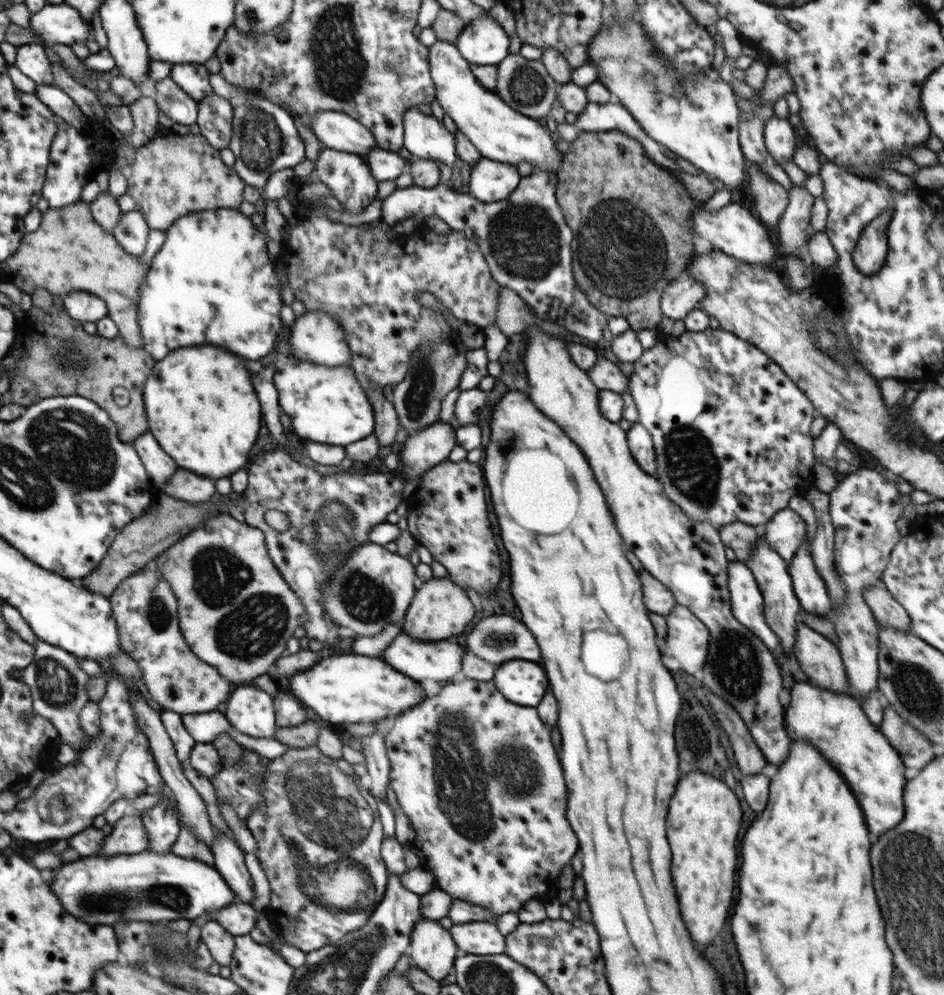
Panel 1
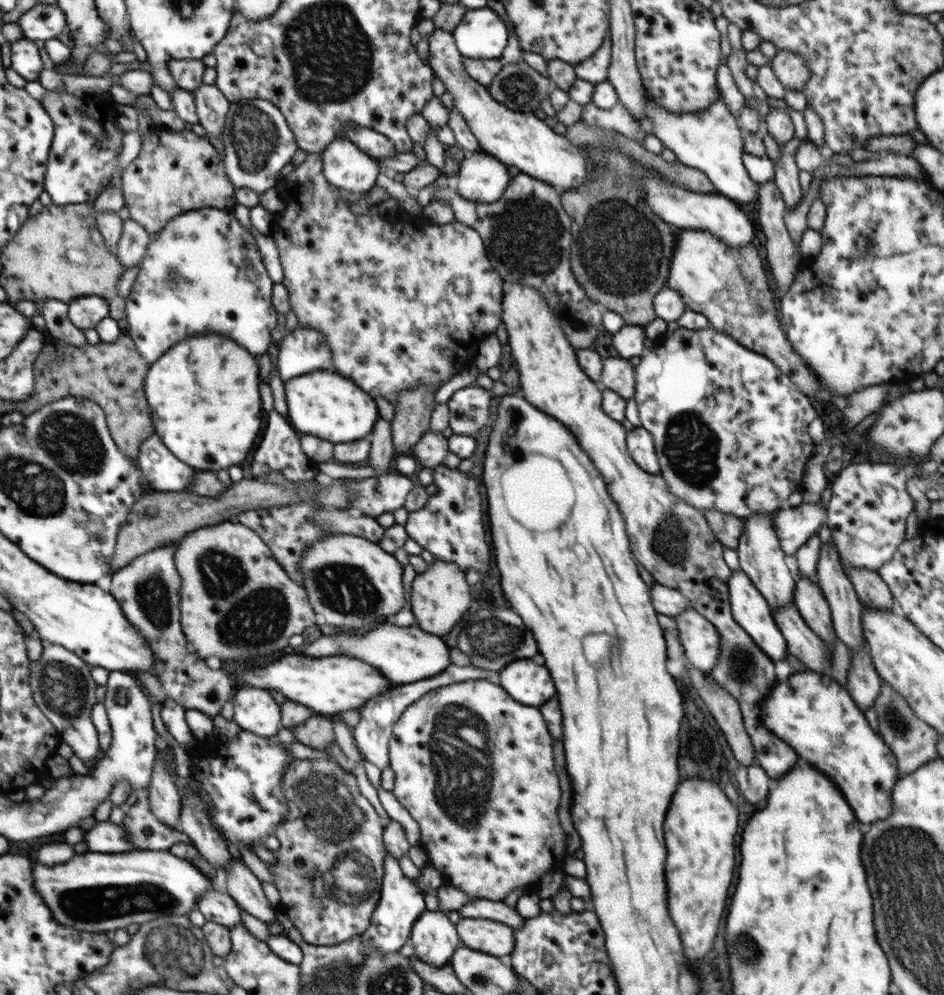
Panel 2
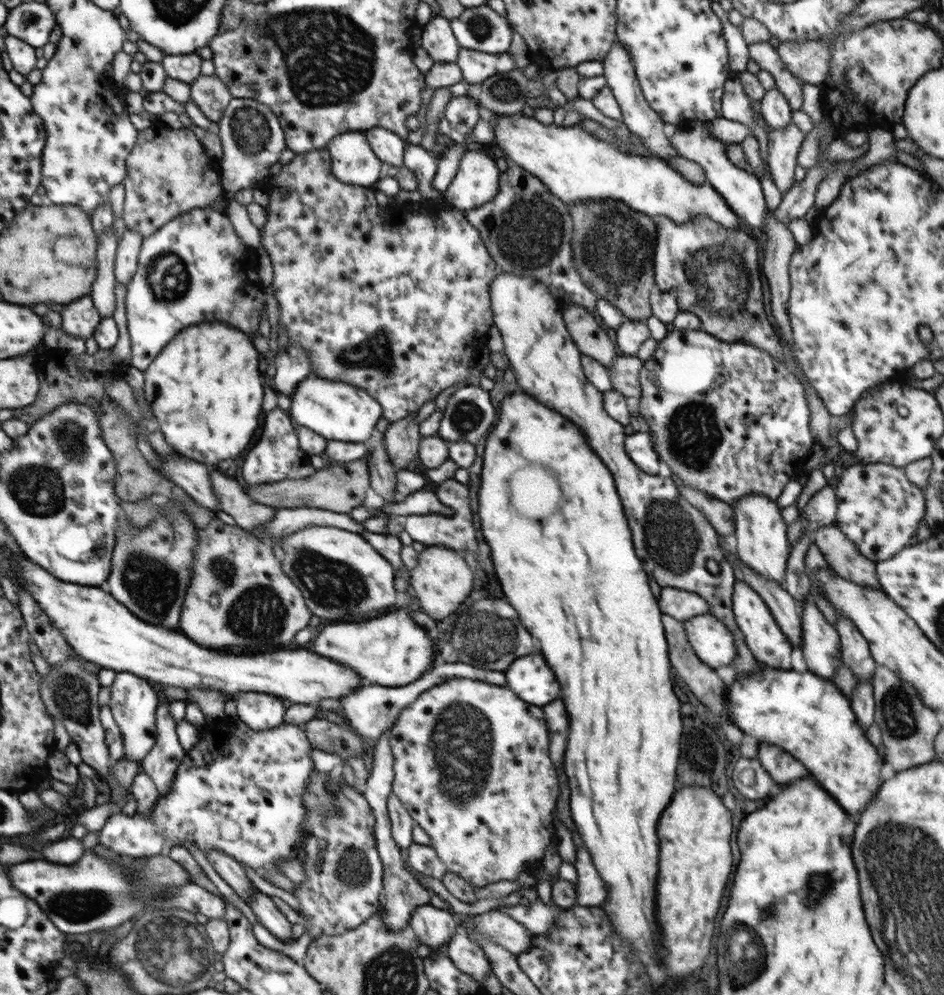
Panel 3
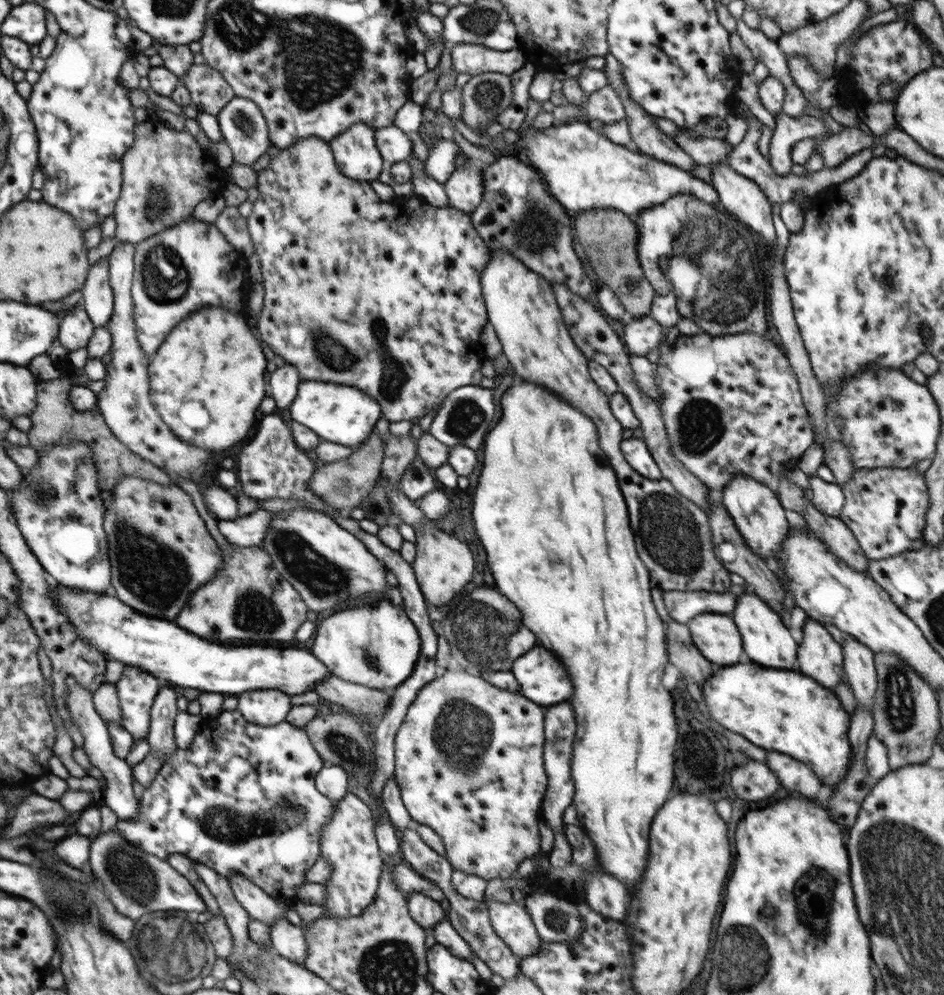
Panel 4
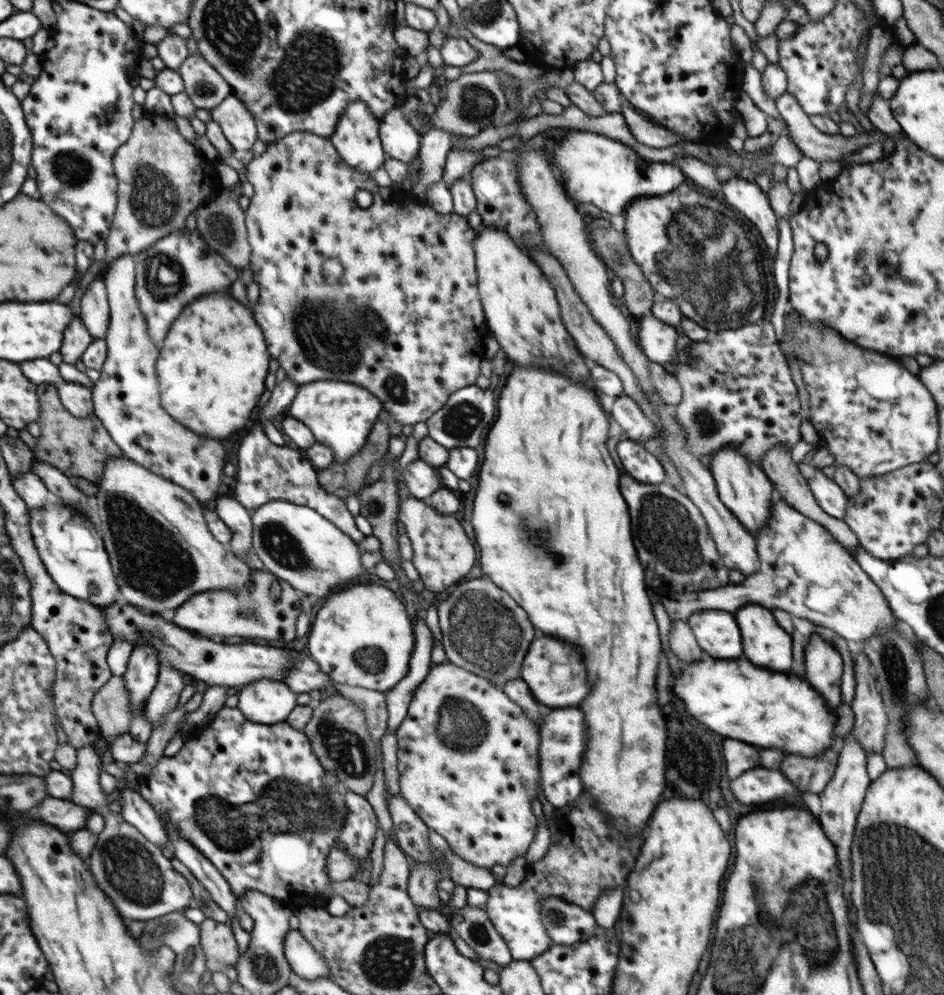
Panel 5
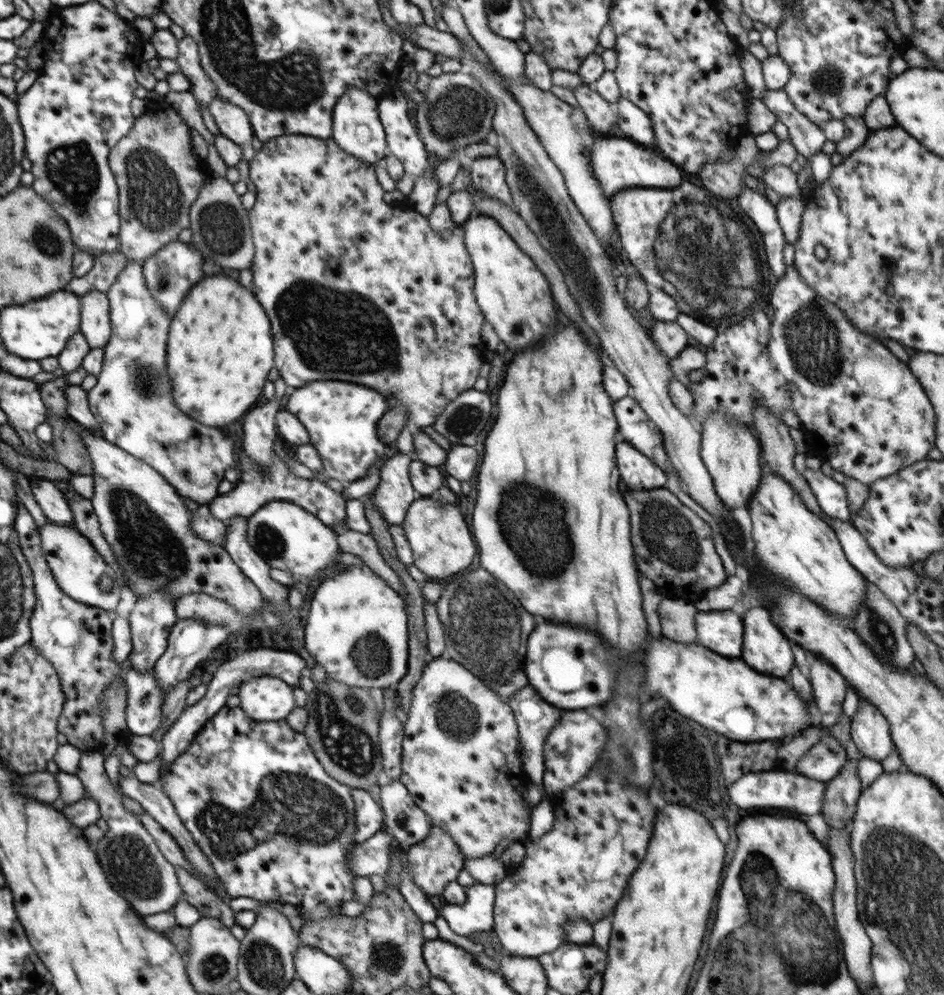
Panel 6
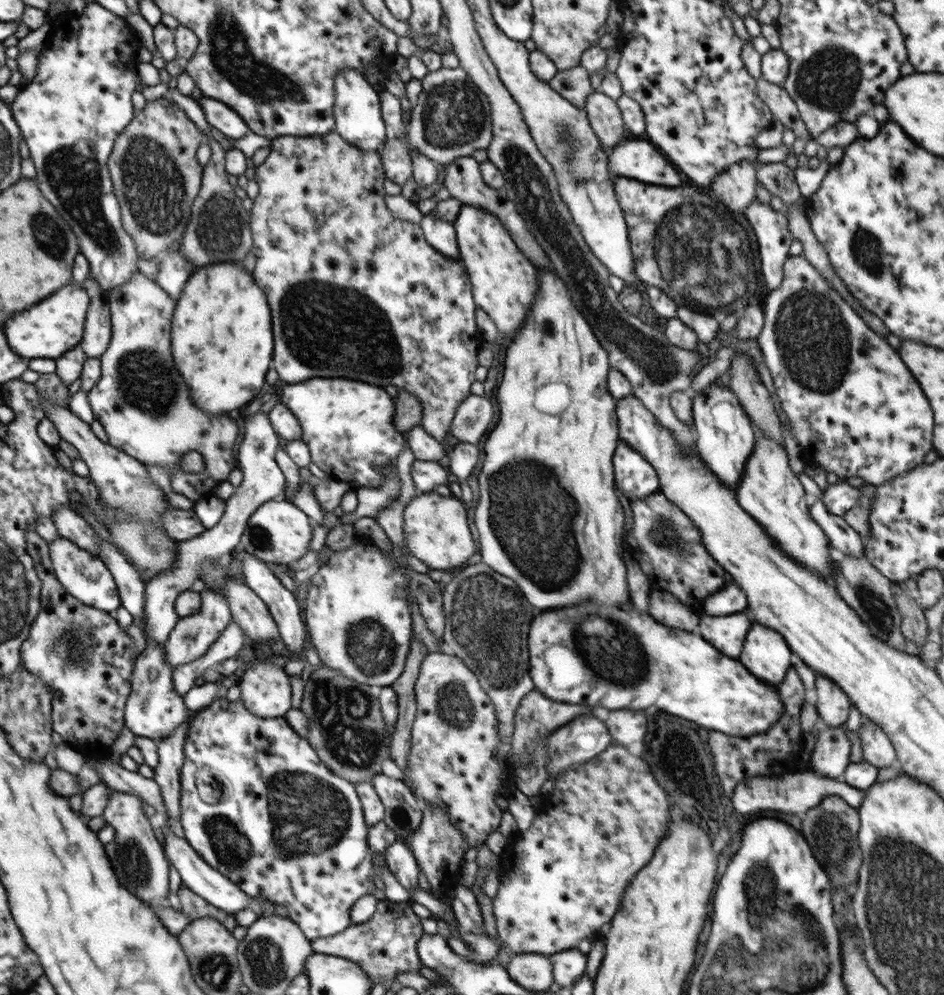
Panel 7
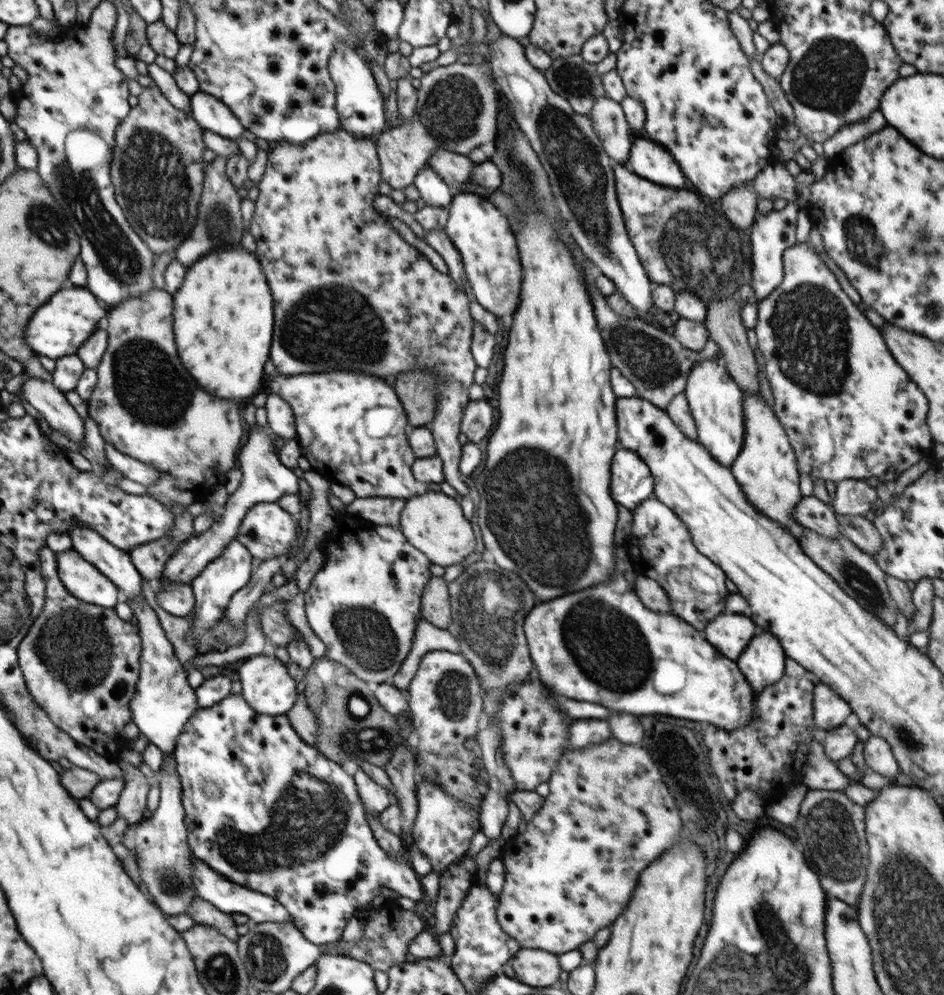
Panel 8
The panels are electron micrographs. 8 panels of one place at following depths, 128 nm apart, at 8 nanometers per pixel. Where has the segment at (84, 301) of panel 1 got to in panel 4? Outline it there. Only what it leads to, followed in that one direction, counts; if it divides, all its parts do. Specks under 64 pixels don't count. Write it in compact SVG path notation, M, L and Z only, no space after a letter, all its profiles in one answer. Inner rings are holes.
M79 302L64 318L62 318L61 335L58 336L59 344L66 350L78 350L88 346L90 337L94 334L94 324L90 322L84 304Z

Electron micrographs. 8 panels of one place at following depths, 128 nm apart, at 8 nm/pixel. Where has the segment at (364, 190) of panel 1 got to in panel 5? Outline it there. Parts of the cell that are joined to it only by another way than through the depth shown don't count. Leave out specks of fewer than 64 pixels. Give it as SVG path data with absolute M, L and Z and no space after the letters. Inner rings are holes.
M358 99L346 105L346 110L342 111L334 134L330 135L329 139L336 147L338 154L350 167L358 171L372 173L382 167L384 160L386 160L379 126L380 120L372 115L370 107L366 106L366 102Z

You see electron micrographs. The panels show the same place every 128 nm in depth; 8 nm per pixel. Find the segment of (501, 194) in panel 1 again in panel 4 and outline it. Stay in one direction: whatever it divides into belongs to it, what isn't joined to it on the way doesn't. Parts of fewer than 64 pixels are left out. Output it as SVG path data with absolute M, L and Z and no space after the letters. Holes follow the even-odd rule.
M468 160L462 168L456 169L444 184L449 207L471 213L482 201L484 193L484 168Z

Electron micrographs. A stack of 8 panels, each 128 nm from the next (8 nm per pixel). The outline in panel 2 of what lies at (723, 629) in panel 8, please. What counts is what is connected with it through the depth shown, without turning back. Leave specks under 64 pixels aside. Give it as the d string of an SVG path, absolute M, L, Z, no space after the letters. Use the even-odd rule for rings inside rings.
M690 608L674 617L678 623L680 643L686 659L698 668L709 672L720 656L720 635L708 619Z

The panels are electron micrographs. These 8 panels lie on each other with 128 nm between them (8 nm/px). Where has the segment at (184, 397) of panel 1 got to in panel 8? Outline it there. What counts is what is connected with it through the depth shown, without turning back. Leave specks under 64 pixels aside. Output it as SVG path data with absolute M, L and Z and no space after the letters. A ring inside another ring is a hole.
M240 243L230 245L230 247L222 247L214 252L210 252L208 256L196 260L190 266L190 276L186 276L186 284L182 284L182 292L180 290L173 294L173 300L176 307L173 311L173 332L178 336L178 352L182 352L182 360L186 360L186 366L190 368L190 372L194 372L194 376L198 376L198 384L202 384L202 388L206 388L206 392L218 396L218 398L230 398L230 400L242 400L252 396L264 383L264 362L268 360L270 354L270 340L272 340L272 326L274 326L274 299L266 281L266 275L262 270L262 263L254 253L246 251Z

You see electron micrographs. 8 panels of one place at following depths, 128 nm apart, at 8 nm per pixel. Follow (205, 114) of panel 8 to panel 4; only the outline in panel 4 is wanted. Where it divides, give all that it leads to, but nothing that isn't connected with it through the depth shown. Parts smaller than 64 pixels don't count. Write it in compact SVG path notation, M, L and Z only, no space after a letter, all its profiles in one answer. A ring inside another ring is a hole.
M235 95L217 114L217 119L224 142L228 144L233 154L233 160L242 163L242 165L252 166L272 146L266 118L258 105L250 99Z

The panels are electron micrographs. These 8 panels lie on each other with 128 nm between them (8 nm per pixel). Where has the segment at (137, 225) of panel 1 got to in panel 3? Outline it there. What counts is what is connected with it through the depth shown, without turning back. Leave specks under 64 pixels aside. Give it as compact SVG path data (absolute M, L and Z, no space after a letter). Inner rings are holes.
M124 230L119 238L116 249L114 274L116 282L127 285L137 271L140 247L142 246L142 234L134 230Z

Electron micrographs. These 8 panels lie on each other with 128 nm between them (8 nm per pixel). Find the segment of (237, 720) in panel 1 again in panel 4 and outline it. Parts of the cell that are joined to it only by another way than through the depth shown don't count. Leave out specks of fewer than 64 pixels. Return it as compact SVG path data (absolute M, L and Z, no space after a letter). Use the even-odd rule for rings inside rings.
M278 689L246 691L238 696L237 709L247 721L270 726L286 720L293 707L290 695Z

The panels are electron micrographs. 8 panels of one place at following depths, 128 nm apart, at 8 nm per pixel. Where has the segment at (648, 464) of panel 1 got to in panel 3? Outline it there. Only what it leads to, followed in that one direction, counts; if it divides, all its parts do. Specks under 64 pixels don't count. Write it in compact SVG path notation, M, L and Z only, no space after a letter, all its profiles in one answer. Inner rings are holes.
M645 430L633 433L625 439L625 451L630 461L634 462L638 469L645 474L659 474L659 456L654 450L654 445L650 434Z

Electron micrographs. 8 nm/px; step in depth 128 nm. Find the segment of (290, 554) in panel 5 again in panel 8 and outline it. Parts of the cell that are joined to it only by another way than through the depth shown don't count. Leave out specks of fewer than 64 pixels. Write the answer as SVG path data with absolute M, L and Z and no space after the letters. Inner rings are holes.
M258 502L244 512L235 540L250 551L253 557L274 559L296 544L297 530L300 528L298 517L290 515L277 502Z

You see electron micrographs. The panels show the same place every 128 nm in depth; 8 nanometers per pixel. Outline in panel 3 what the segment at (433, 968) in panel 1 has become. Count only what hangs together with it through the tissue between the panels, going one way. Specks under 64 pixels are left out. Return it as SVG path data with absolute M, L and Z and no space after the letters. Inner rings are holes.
M429 903L416 906L407 924L419 942L435 952L438 948L447 947L459 922L455 915Z

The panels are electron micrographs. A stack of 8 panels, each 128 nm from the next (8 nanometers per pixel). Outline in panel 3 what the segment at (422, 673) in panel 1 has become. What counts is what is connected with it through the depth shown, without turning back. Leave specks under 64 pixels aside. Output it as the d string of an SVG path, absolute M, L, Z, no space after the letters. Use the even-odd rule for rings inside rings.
M405 593L406 604L402 607L364 619L360 622L342 622L326 626L314 640L313 651L324 658L334 660L352 668L364 685L400 687L414 683L430 669L434 663L434 640L406 612L412 598Z

